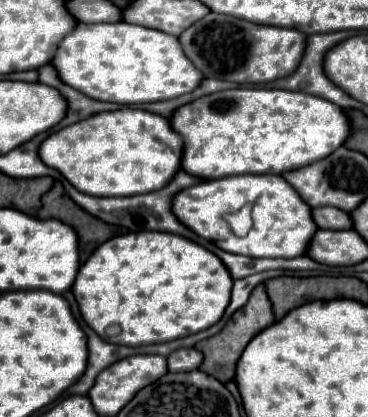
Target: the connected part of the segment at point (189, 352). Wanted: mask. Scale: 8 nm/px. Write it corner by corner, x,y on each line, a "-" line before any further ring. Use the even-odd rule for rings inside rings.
179,348
167,356
171,372
191,372
197,370
203,362
203,354
195,348

